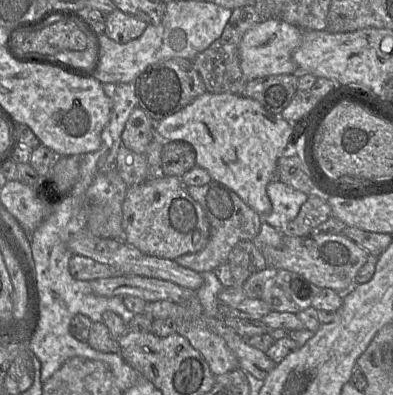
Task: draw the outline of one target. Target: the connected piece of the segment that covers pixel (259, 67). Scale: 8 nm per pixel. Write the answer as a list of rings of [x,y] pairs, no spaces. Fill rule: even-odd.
[[[280,17],[261,20],[245,32],[239,44],[240,68],[249,81],[255,78],[294,73],[299,75],[293,60],[294,51],[300,46],[303,30]]]

